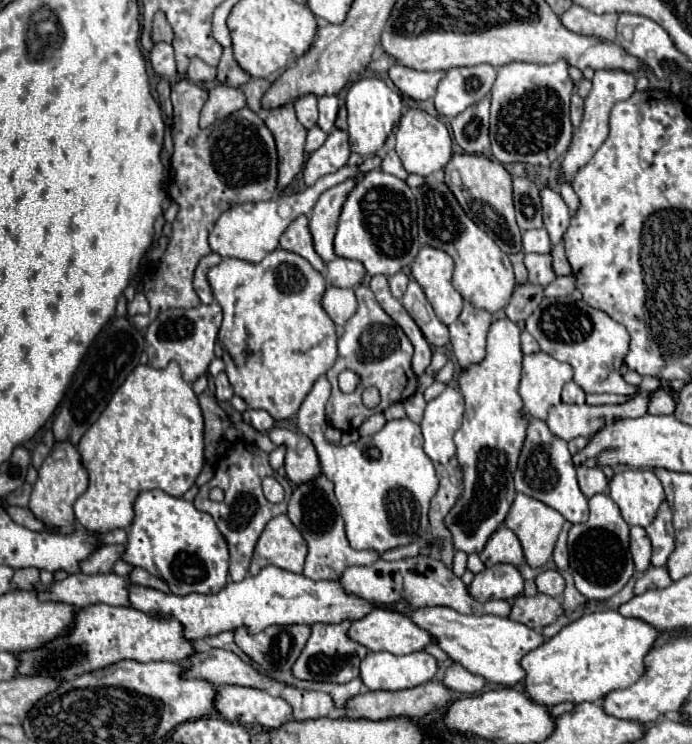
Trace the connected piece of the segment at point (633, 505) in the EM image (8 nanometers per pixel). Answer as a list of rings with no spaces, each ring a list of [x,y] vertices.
[[[623,469],[609,481],[609,495],[617,503],[623,519],[629,525],[647,527],[659,505],[665,499],[665,491],[651,469]]]

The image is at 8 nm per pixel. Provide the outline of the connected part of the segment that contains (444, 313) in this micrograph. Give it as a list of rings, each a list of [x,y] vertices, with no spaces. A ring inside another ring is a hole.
[[[423,247],[411,269],[411,275],[425,291],[435,315],[445,325],[457,321],[463,309],[463,297],[451,285],[451,273],[451,257],[445,251],[435,251],[433,247]]]

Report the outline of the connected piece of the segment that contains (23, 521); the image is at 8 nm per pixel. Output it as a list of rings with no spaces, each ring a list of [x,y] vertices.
[[[7,507],[7,513],[9,513],[9,517],[15,523],[19,523],[19,525],[31,529],[31,531],[47,531],[45,525],[41,521],[37,521],[35,515],[29,509],[23,509],[23,507]]]

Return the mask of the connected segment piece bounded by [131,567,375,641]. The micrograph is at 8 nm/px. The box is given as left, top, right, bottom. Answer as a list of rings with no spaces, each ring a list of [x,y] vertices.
[[[265,567],[259,575],[247,575],[239,583],[231,581],[215,595],[177,597],[171,593],[155,591],[151,587],[131,585],[131,605],[139,607],[139,611],[147,611],[147,615],[179,619],[183,627],[187,627],[187,635],[191,635],[195,641],[237,627],[249,627],[251,633],[259,633],[269,625],[339,623],[343,619],[355,621],[375,609],[367,607],[367,603],[359,603],[355,595],[343,595],[343,591],[339,591],[339,583],[313,581],[279,567]]]

